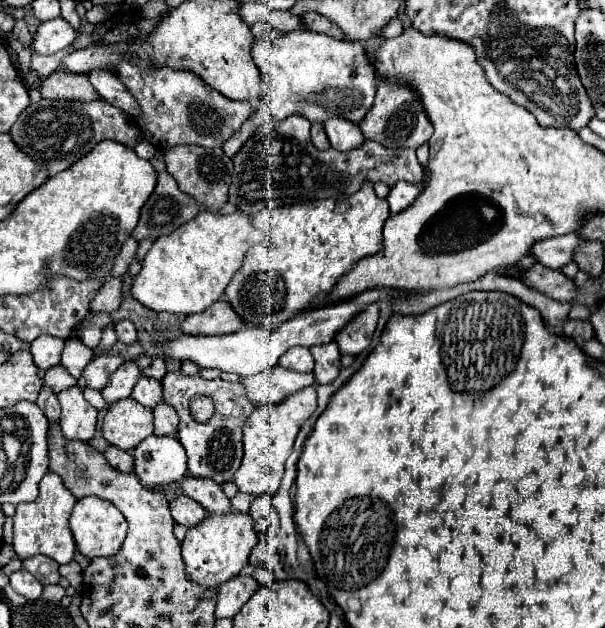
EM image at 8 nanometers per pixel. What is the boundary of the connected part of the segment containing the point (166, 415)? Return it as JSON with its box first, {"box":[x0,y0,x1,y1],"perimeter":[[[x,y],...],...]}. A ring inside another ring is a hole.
{"box":[152,404,178,436],"perimeter":[[[158,404],[158,408],[152,410],[154,412],[154,434],[156,436],[176,436],[176,430],[178,430],[178,416],[176,412],[166,404]]]}

